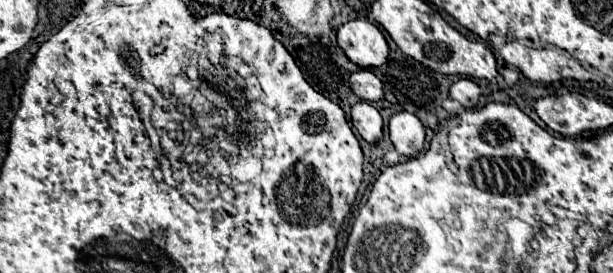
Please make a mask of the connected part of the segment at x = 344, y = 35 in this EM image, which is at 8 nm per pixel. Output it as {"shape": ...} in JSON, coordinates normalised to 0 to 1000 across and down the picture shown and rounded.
{"shape":[[[571,73],[551,103],[551,161],[587,249],[613,249],[633,220],[636,176],[623,110],[604,73]]]}

